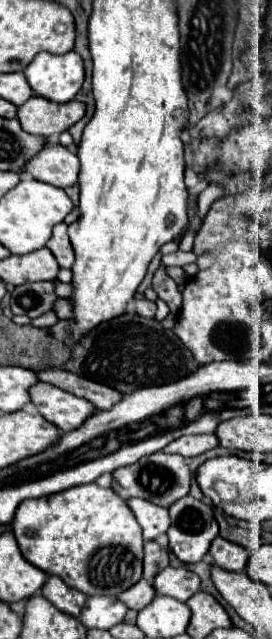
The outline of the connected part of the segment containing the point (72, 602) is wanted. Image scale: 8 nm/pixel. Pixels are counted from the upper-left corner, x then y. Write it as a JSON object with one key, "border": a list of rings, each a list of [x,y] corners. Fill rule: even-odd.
{"border":[[[48,577],[46,585],[42,587],[42,595],[56,605],[60,611],[70,613],[72,617],[78,617],[78,613],[82,611],[82,605],[86,601],[86,595],[80,593],[74,587],[68,587],[60,577]]]}

